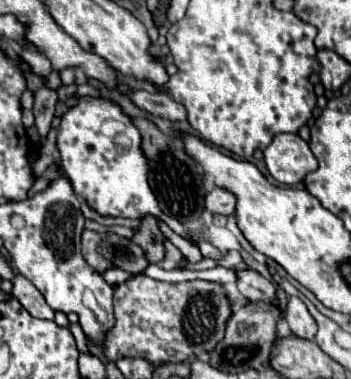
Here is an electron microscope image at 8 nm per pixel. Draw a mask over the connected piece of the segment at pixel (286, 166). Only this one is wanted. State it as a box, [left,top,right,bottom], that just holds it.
[264,133,318,185]

